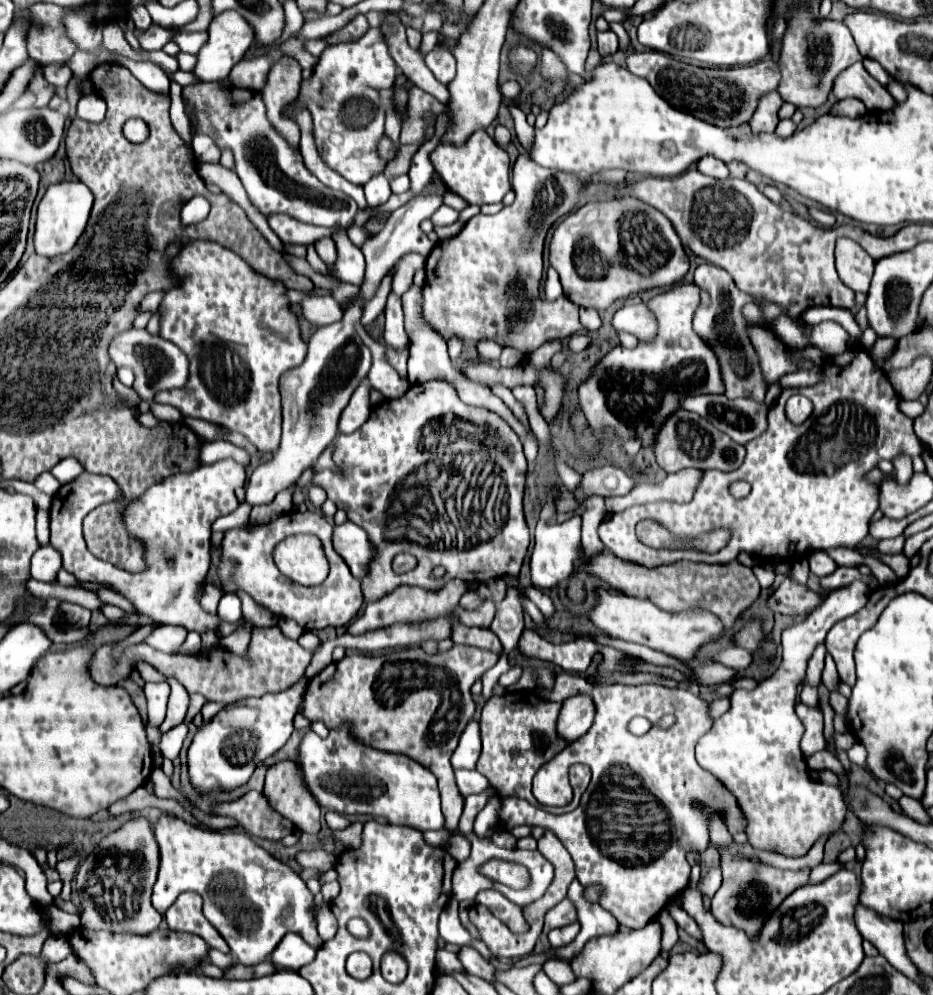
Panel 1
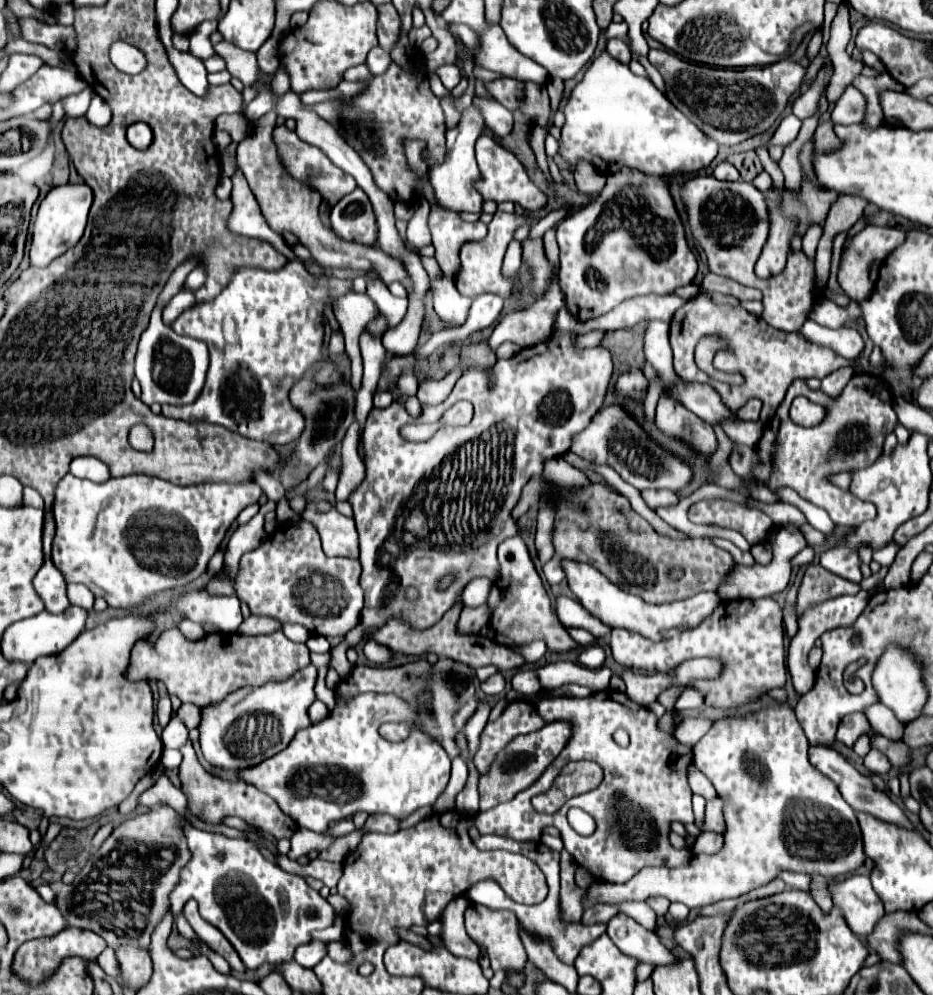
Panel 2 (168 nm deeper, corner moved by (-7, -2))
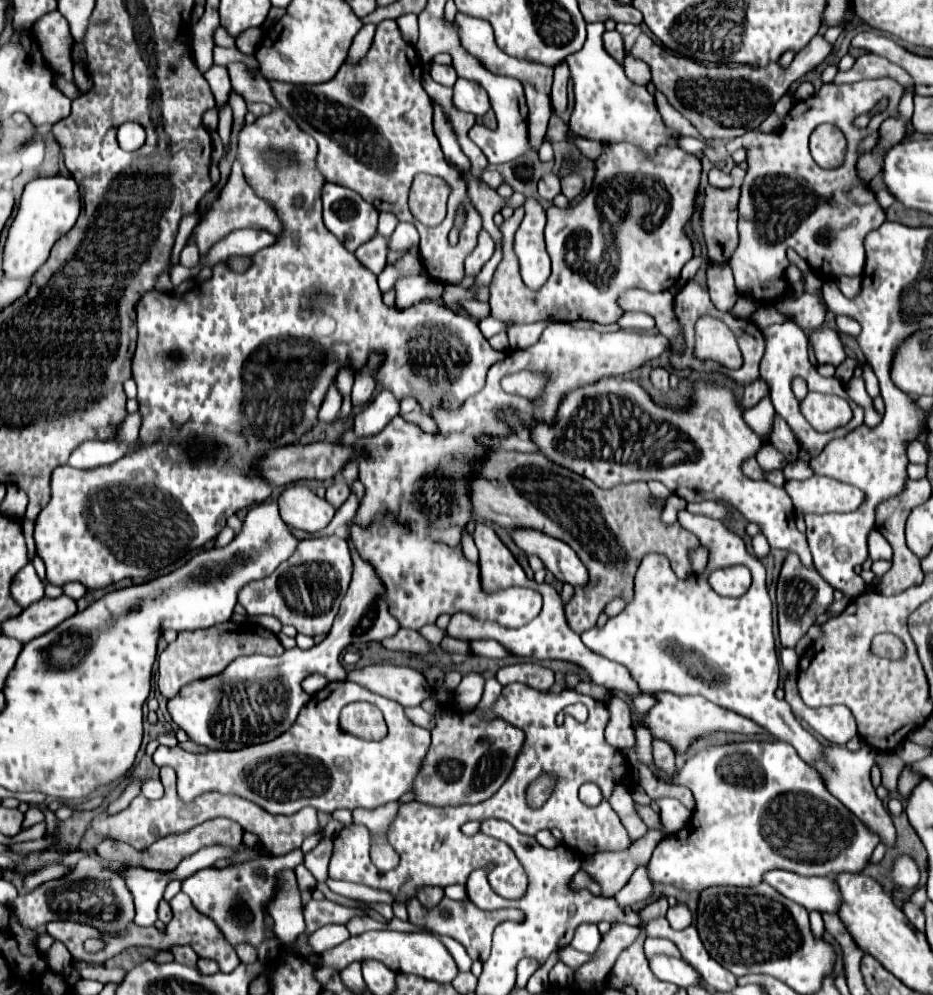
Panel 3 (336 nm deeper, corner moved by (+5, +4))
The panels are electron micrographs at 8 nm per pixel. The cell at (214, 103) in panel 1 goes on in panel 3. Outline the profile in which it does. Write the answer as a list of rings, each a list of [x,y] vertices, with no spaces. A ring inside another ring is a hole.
[[[325,182],[321,200],[323,200],[323,222],[327,230],[333,232],[349,252],[355,252],[355,248],[359,248],[377,234],[377,210],[371,204],[367,204],[357,192],[339,184]]]

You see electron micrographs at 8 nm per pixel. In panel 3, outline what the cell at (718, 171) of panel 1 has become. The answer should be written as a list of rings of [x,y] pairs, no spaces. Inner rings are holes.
[[[713,168],[709,172],[709,184],[715,186],[715,188],[731,188],[733,186],[733,178],[729,174],[723,174],[721,170]]]

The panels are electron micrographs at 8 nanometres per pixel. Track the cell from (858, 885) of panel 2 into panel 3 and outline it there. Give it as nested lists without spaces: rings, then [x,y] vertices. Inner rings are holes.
[[[771,870],[765,876],[767,884],[771,884],[779,894],[791,898],[793,902],[805,906],[809,912],[831,912],[835,914],[839,910],[839,890],[835,888],[835,882],[831,878],[819,878],[819,876],[799,876],[787,870]]]

